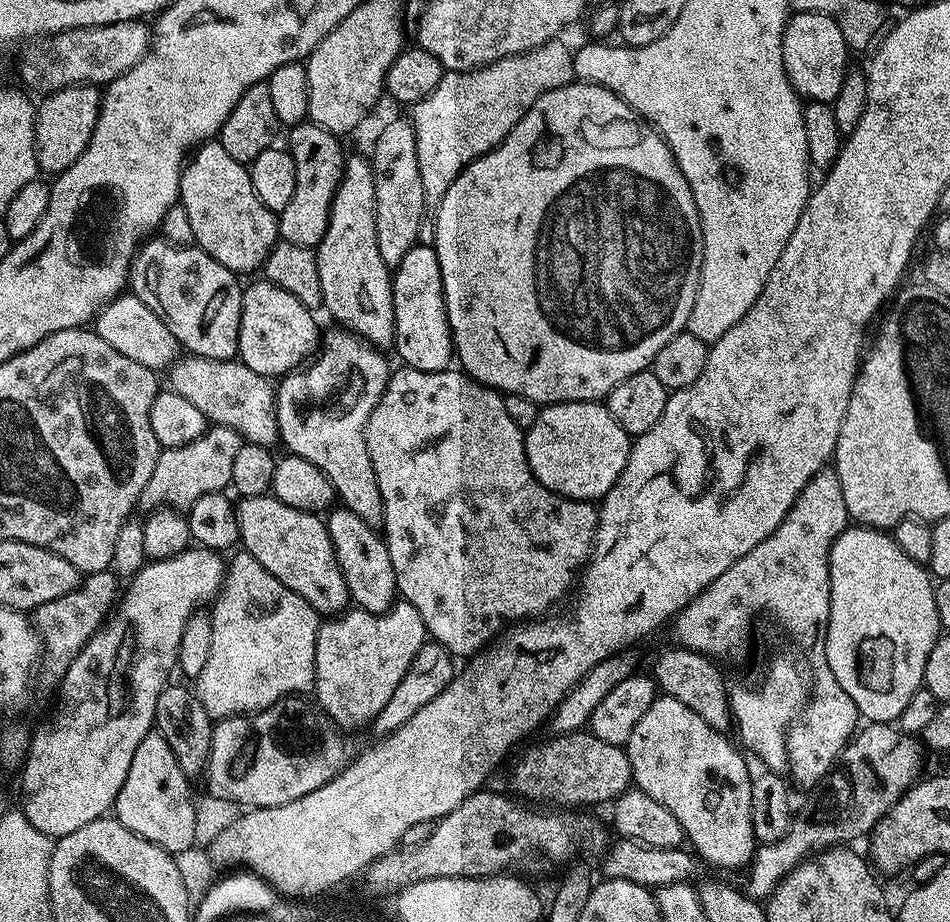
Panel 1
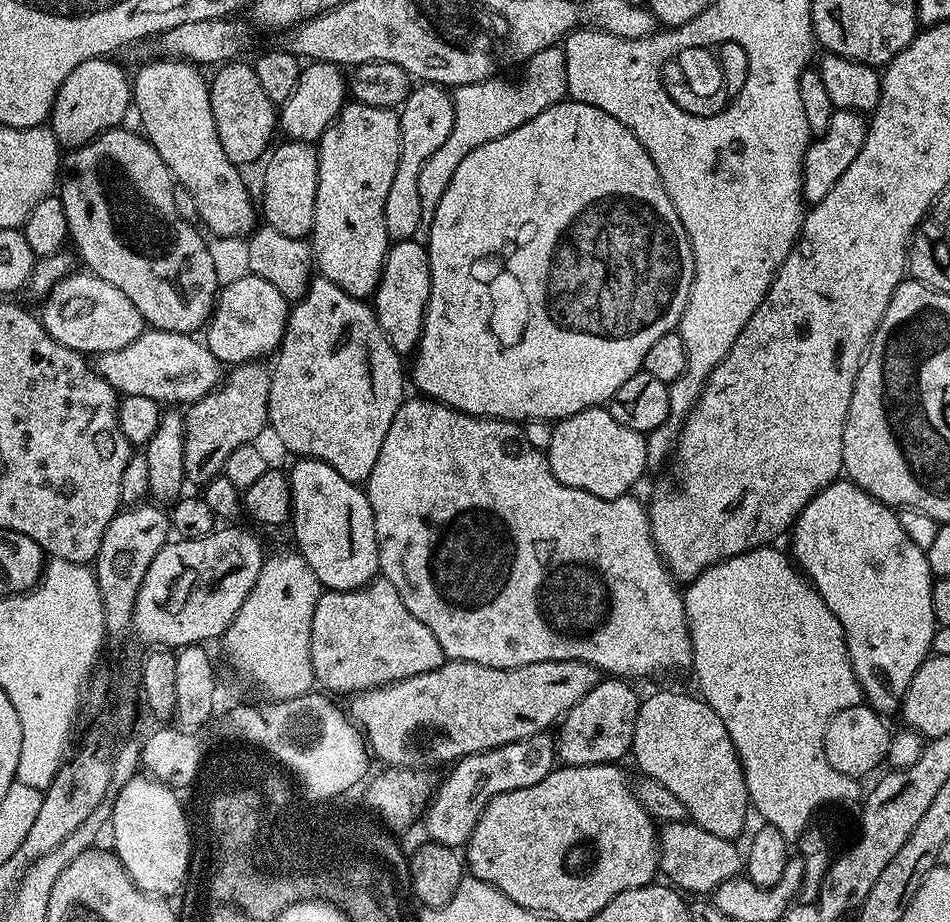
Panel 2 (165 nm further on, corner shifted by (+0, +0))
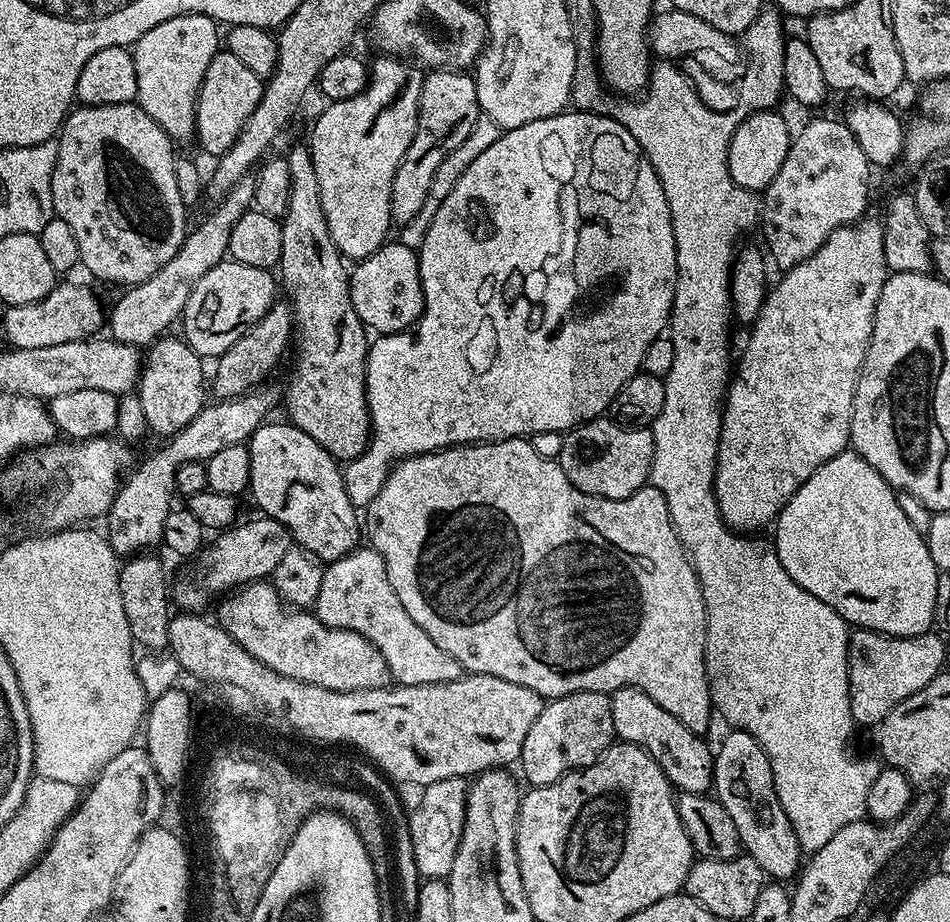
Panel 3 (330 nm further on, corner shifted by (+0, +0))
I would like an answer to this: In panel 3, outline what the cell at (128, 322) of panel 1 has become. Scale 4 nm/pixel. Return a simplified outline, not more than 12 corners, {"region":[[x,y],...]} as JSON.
{"region":[[57,283],[5,307],[12,348],[86,340],[106,324],[88,288]]}

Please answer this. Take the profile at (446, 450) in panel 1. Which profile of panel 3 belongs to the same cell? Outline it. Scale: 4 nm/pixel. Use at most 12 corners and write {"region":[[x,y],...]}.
{"region":[[531,439],[393,464],[367,539],[465,673],[714,720],[645,486]]}

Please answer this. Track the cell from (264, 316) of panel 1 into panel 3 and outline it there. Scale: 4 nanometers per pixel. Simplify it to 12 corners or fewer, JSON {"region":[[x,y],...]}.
{"region":[[225,258],[194,286],[183,339],[219,358],[277,299],[277,277]]}

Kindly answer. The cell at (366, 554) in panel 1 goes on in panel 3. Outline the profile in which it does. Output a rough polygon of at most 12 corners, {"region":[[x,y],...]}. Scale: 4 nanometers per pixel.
{"region":[[290,422],[246,441],[250,496],[305,552],[362,540],[341,465]]}

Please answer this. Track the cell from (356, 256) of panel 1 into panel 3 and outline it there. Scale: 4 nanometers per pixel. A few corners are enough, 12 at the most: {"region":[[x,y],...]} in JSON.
{"region":[[387,54],[310,143],[330,238],[352,262],[393,227],[424,81]]}

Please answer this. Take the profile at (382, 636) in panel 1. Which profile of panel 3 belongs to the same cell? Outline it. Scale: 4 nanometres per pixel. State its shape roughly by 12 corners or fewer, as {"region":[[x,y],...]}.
{"region":[[358,546],[323,569],[314,614],[366,637],[396,684],[457,680]]}

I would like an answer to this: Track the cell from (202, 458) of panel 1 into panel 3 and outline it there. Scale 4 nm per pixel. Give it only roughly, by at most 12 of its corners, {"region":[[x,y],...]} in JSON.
{"region":[[274,302],[215,361],[217,397],[265,383],[294,340],[291,303]]}

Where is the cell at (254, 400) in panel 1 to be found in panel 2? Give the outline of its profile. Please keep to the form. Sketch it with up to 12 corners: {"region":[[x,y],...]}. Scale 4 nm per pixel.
{"region":[[145,330],[95,357],[124,396],[187,406],[222,379],[187,332]]}

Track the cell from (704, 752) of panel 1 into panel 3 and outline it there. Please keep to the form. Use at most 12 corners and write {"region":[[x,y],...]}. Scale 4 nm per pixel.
{"region":[[637,688],[611,693],[614,730],[680,792],[712,788],[713,749]]}

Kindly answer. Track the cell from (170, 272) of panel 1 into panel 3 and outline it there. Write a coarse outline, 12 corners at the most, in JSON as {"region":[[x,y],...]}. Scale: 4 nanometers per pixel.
{"region":[[76,106],[52,210],[90,275],[140,284],[189,231],[174,141]]}

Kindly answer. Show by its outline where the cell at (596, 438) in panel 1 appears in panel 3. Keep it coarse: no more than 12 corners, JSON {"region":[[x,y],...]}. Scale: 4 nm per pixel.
{"region":[[610,418],[565,435],[566,478],[591,496],[649,483],[654,438]]}

